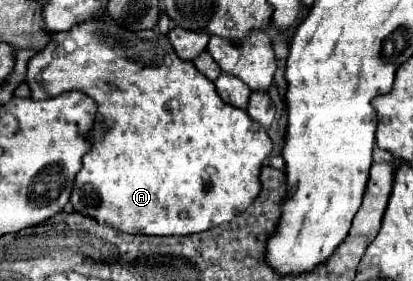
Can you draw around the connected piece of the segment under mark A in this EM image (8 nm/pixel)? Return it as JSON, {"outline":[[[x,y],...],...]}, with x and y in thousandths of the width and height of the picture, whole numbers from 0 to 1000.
{"outline":[[[240,57],[240,64],[220,64],[206,71],[196,85],[182,85],[177,100],[167,100],[162,114],[128,114],[123,121],[123,149],[114,171],[94,178],[65,235],[65,278],[61,292],[70,299],[75,320],[75,349],[80,356],[114,356],[114,349],[133,349],[153,327],[167,320],[191,320],[211,342],[220,342],[235,370],[235,406],[225,427],[225,456],[211,477],[211,498],[220,512],[220,534],[201,555],[201,591],[182,626],[177,648],[177,683],[167,719],[177,726],[177,740],[201,762],[201,769],[220,769],[230,776],[240,797],[269,804],[278,819],[293,826],[312,826],[312,833],[356,833],[356,840],[448,840],[448,833],[477,833],[477,826],[496,826],[506,811],[521,811],[540,790],[554,790],[564,769],[574,769],[584,747],[593,747],[598,733],[613,726],[613,712],[622,705],[622,690],[632,683],[632,648],[627,648],[627,612],[632,612],[632,584],[637,569],[651,555],[656,541],[656,491],[646,484],[642,456],[617,441],[593,391],[569,384],[550,363],[540,363],[521,320],[521,299],[511,285],[501,285],[492,263],[482,263],[482,249],[472,249],[467,221],[448,221],[433,214],[433,199],[424,192],[409,135],[390,114],[375,107],[341,107],[341,114],[312,114],[288,100],[264,57]]]}

